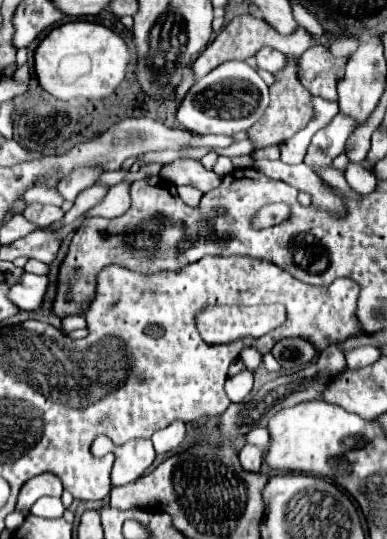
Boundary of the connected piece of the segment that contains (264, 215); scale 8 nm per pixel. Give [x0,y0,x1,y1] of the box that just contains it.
[255,203,287,229]

